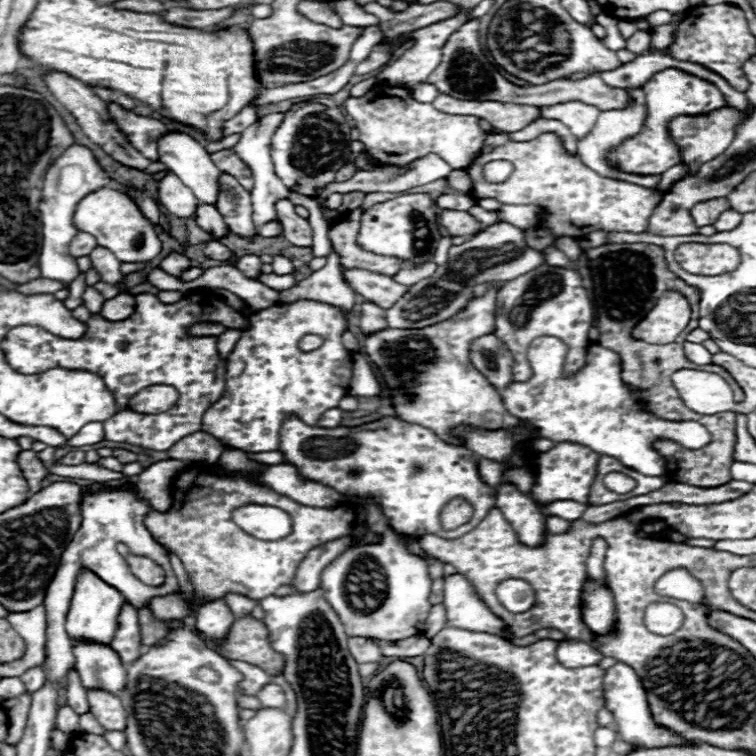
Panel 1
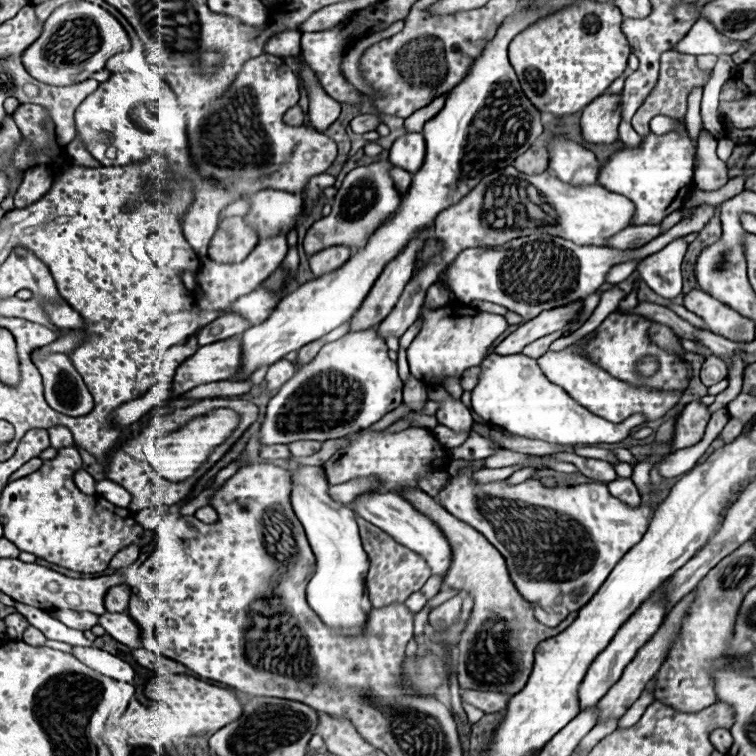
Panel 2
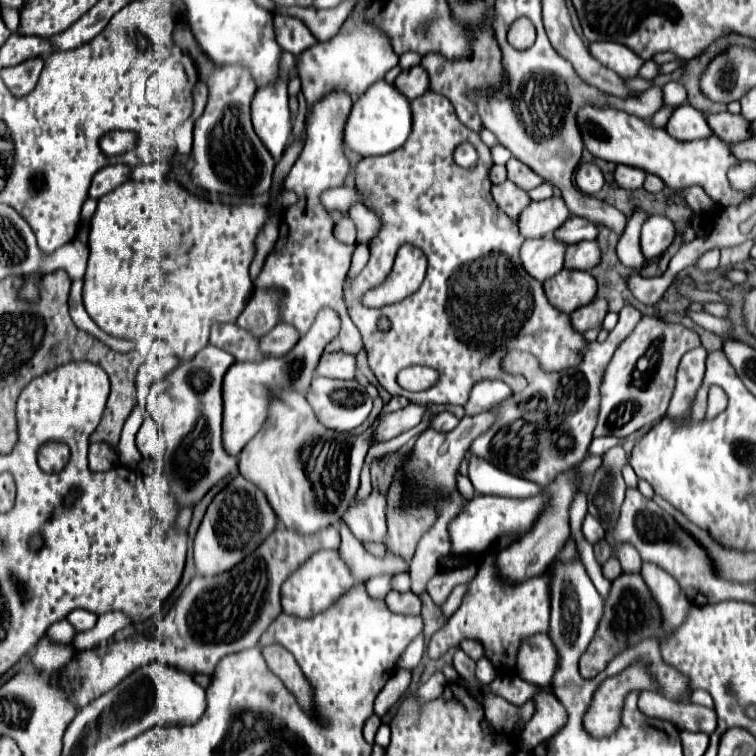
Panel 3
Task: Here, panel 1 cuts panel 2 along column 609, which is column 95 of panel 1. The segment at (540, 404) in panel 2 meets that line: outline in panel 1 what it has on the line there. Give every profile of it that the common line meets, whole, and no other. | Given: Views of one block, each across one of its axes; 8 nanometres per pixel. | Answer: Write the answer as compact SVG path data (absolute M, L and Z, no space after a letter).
M86 424L72 440L68 440L68 446L90 446L100 440L104 440L102 424Z

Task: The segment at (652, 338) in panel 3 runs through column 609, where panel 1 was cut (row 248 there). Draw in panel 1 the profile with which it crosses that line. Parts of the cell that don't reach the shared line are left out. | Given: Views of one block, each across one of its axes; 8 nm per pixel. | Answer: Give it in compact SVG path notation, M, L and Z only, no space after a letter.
M402 194L394 200L372 206L362 214L358 244L374 254L400 256L410 264L424 264L434 256L436 244L440 240L440 226L436 218L436 200L430 194Z

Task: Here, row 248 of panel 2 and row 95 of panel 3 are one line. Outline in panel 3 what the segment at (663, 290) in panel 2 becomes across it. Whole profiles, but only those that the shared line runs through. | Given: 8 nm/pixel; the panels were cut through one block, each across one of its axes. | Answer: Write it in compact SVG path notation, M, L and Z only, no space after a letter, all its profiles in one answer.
M668 82L662 88L662 108L678 108L680 104L686 102L686 90L682 88L680 82Z

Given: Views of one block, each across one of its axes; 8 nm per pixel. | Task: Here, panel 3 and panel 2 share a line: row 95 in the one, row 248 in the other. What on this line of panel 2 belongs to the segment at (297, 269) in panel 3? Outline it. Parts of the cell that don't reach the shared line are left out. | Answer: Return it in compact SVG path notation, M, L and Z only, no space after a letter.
M326 248L324 252L318 252L310 258L310 268L316 276L330 274L344 266L350 258L350 248Z

